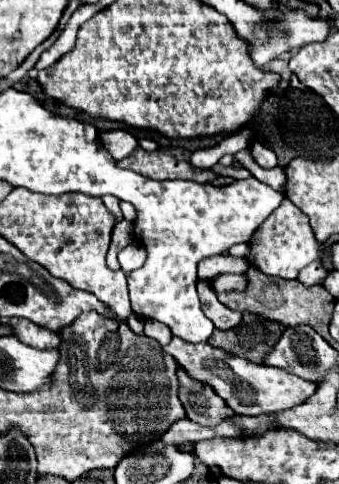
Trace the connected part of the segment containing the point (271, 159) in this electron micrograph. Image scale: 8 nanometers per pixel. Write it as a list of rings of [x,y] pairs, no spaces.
[[[253,144],[249,148],[249,152],[261,168],[275,168],[277,166],[277,156],[273,154],[273,150],[267,150],[263,144]]]

